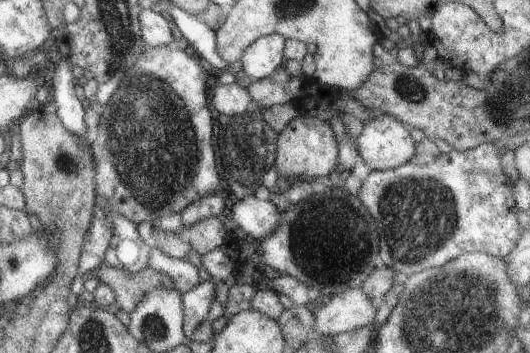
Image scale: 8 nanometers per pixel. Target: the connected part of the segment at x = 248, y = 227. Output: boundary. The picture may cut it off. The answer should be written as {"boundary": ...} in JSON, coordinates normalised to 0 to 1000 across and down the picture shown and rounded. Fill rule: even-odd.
{"boundary":[[[477,552],[453,561],[434,589],[434,620],[443,643],[453,643],[464,666],[474,666],[487,686],[509,666],[530,632],[528,601],[513,572],[489,567]]]}

